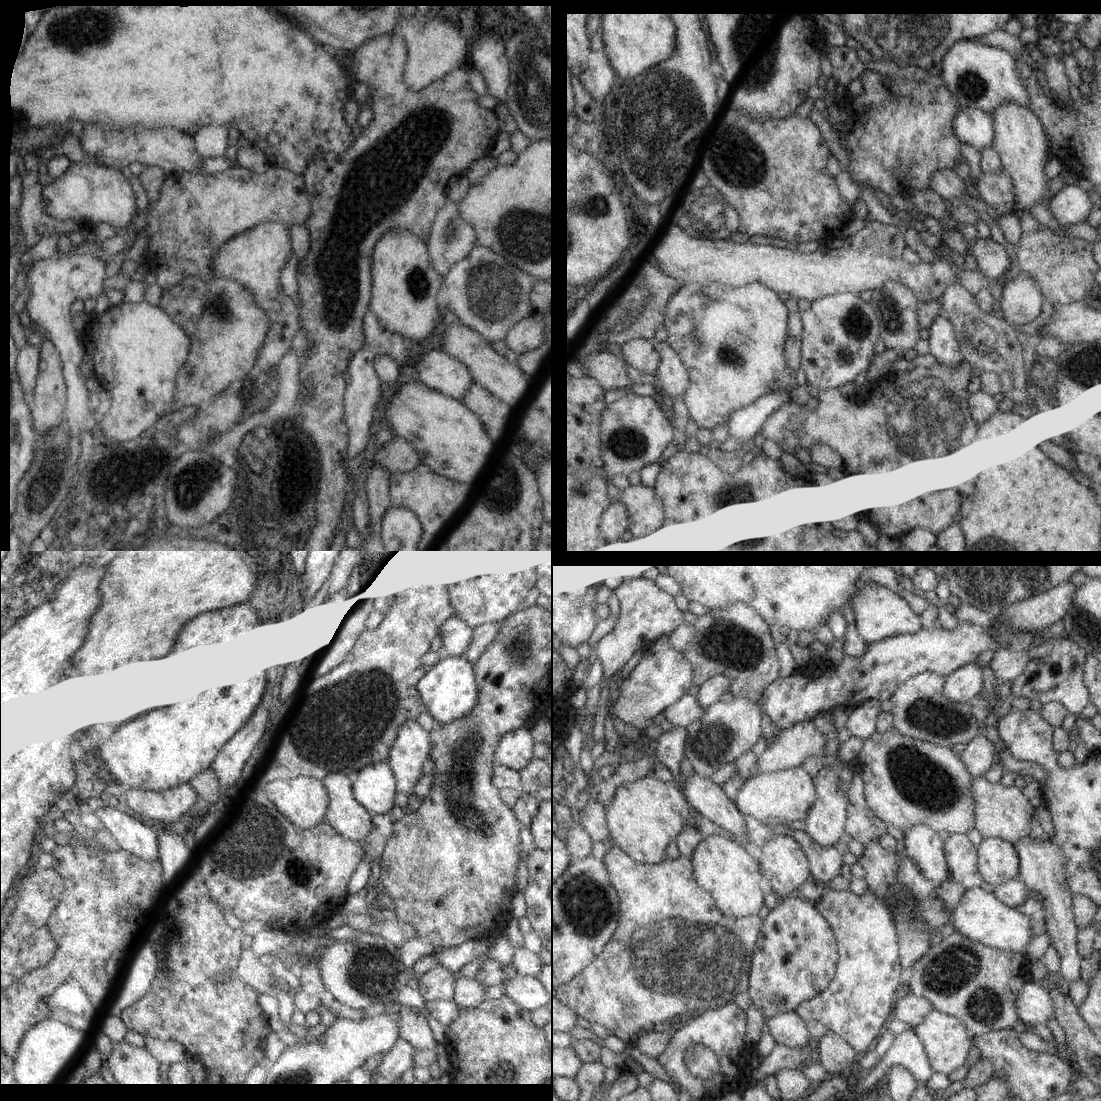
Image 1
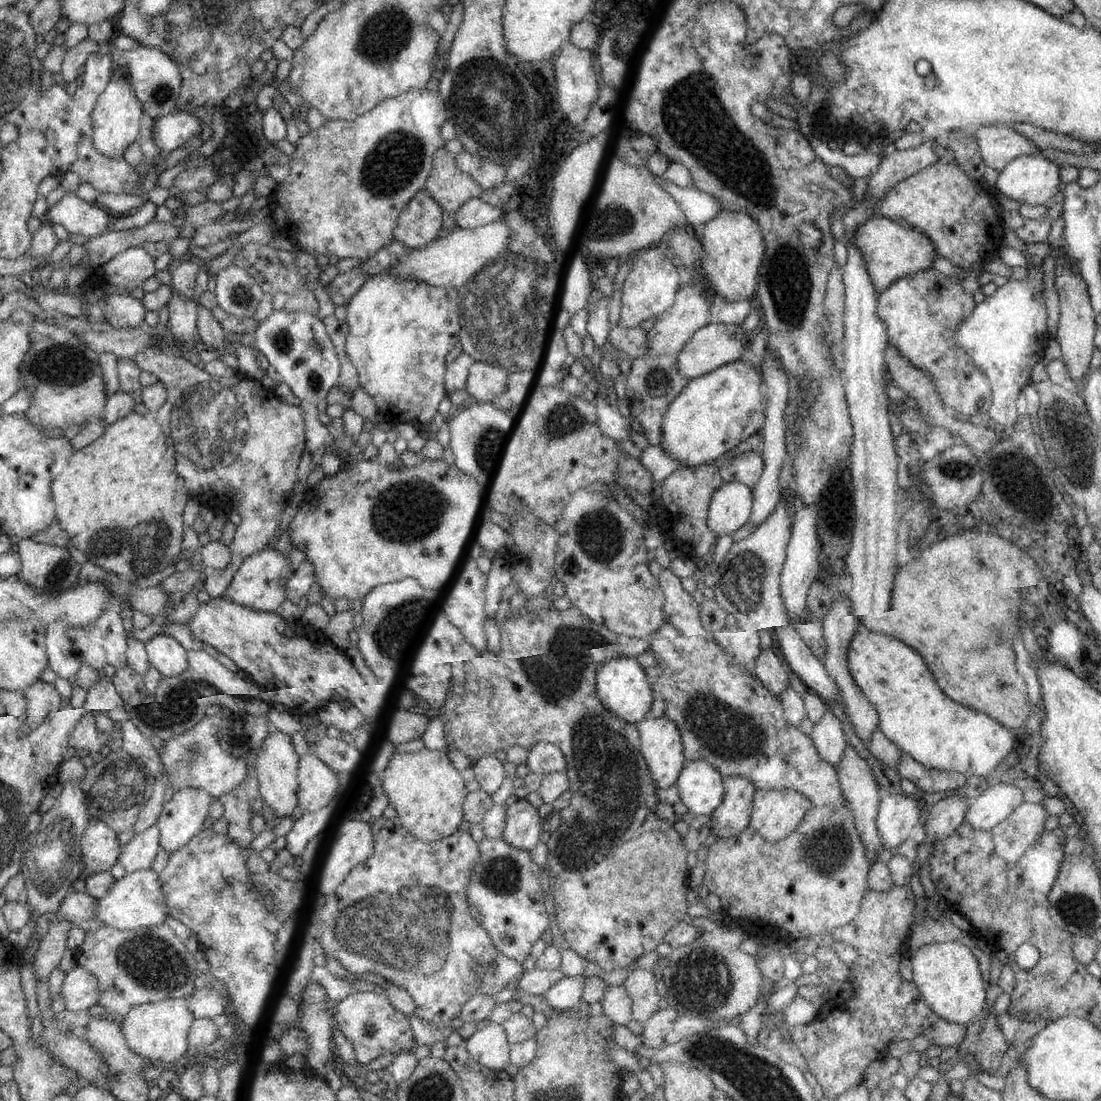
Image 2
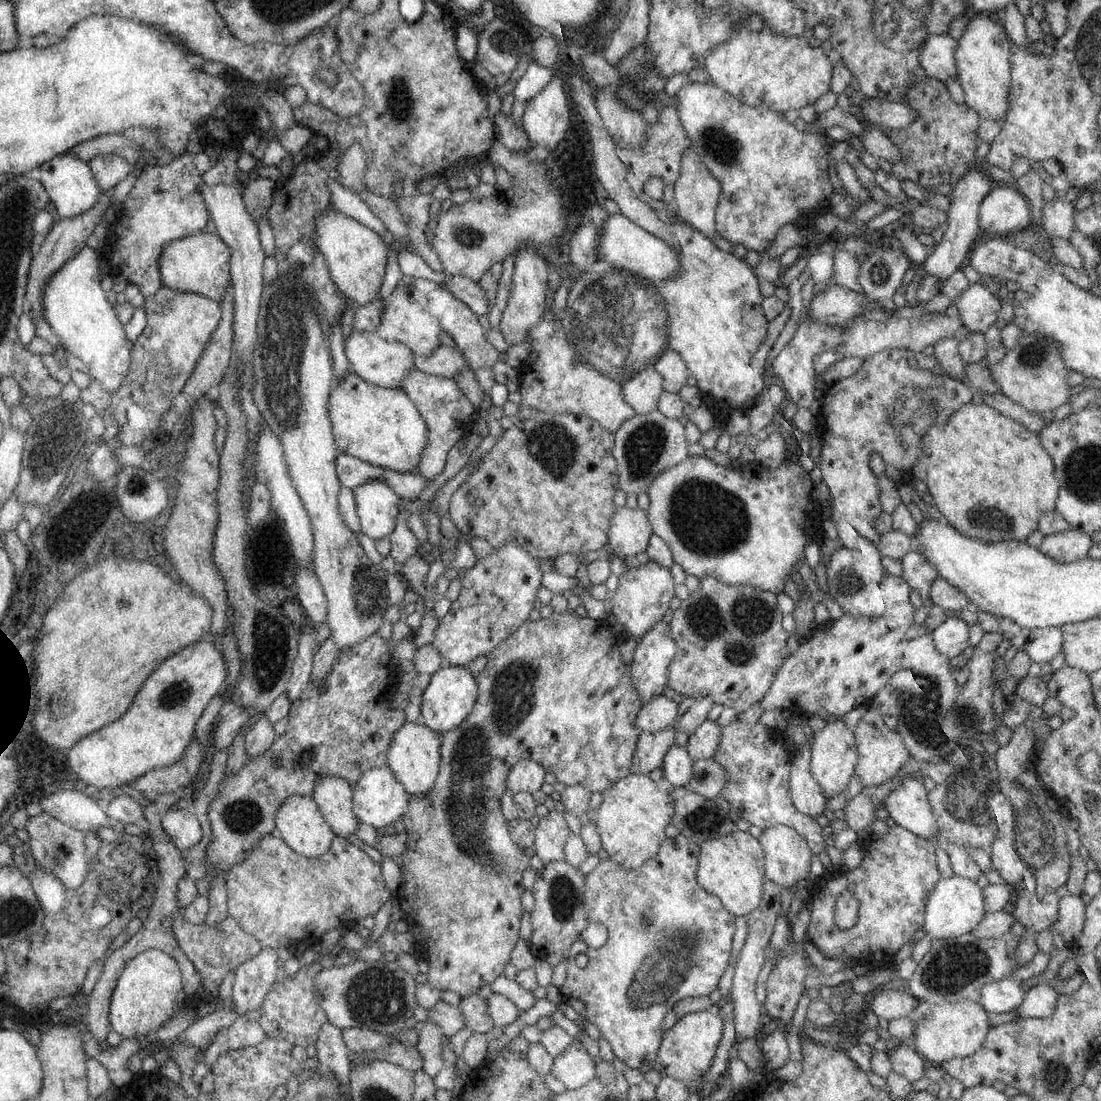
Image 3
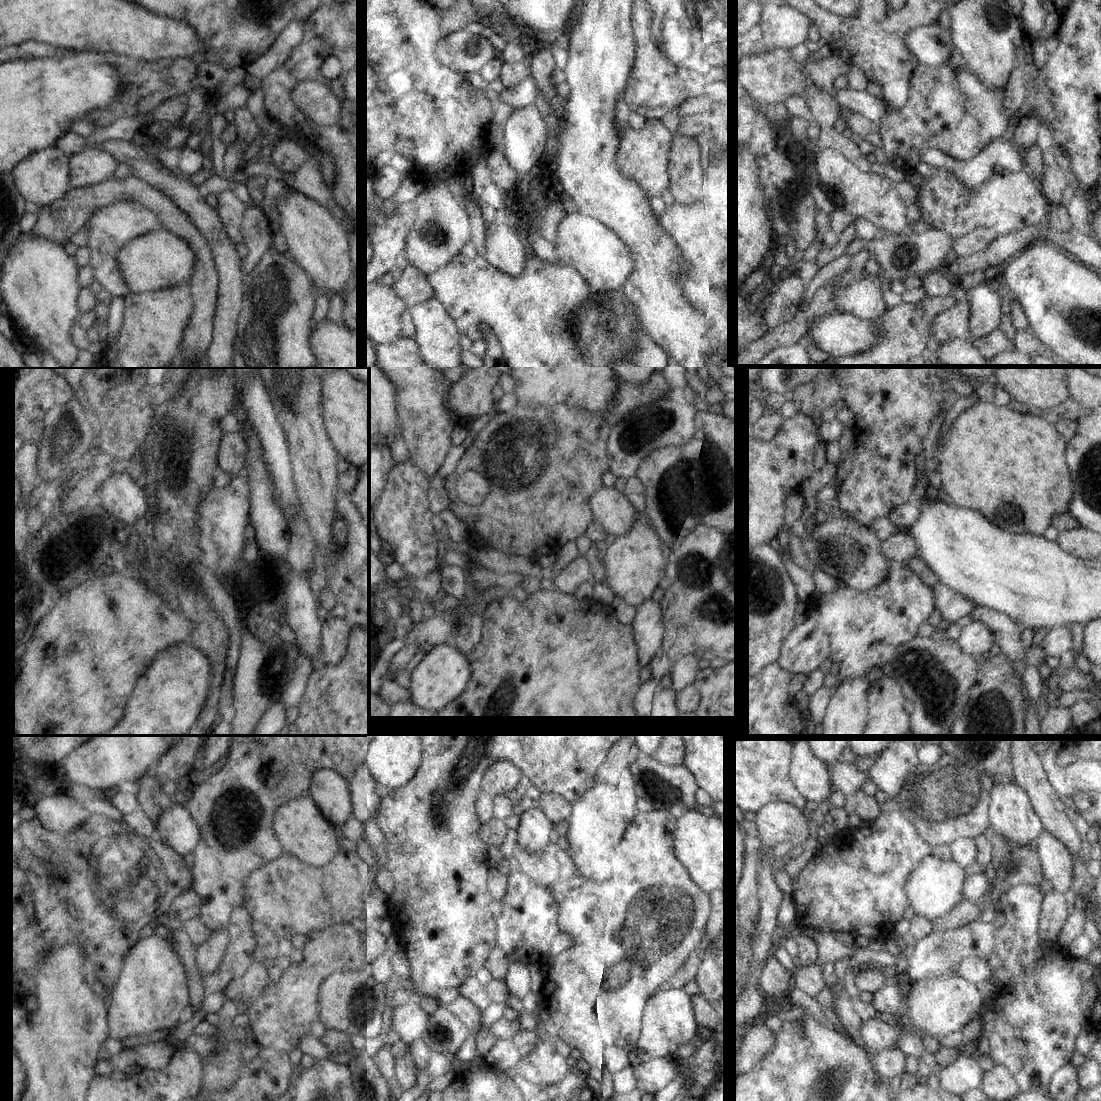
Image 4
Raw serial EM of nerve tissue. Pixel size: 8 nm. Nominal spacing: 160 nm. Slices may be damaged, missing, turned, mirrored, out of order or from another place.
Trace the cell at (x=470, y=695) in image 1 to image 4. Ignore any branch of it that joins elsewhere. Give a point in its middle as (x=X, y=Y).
(x=439, y=681)

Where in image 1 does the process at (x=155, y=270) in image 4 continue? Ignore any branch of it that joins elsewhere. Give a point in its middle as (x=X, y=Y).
(x=257, y=258)

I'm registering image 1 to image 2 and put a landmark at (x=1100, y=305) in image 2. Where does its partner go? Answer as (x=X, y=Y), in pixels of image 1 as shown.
(x=22, y=311)

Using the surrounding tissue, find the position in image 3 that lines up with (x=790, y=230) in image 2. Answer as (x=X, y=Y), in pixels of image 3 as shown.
(x=319, y=249)

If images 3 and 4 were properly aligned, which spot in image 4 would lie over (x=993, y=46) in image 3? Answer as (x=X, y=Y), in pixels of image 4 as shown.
(x=1005, y=41)

